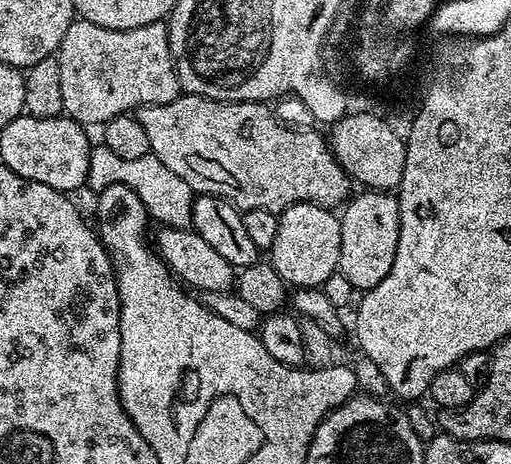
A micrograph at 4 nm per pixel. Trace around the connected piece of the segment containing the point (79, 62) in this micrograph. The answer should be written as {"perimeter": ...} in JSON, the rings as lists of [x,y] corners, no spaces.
{"perimeter":[[[77,18],[67,34],[63,34],[63,42],[57,48],[55,57],[59,66],[64,115],[82,126],[104,125],[106,120],[132,113],[144,105],[171,102],[183,92],[180,82],[177,81],[177,68],[173,64],[173,55],[169,49],[169,30],[161,22],[131,30],[111,30],[95,26],[95,22]]]}

